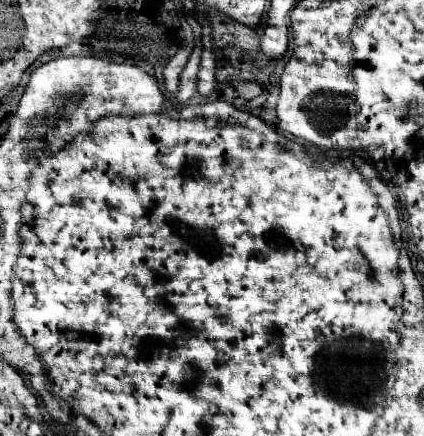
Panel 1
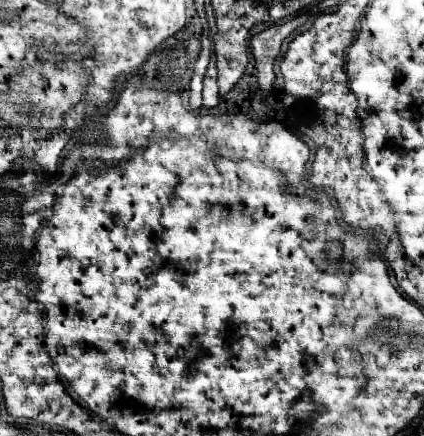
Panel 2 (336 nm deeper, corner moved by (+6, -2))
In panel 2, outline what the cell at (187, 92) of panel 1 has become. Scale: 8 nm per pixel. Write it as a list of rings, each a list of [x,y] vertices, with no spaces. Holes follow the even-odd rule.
[[[211,66],[211,70],[209,70],[207,76],[205,76],[205,82],[203,82],[203,106],[205,106],[205,108],[215,108],[217,104],[219,104],[217,78],[215,78],[213,66]]]

